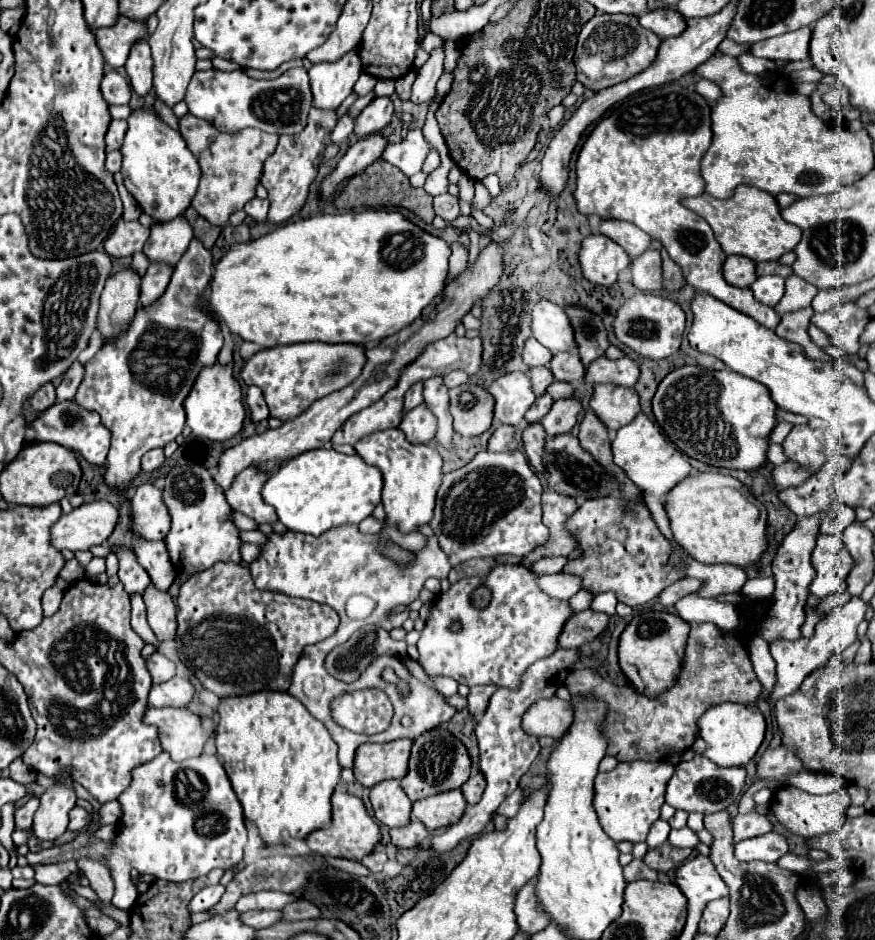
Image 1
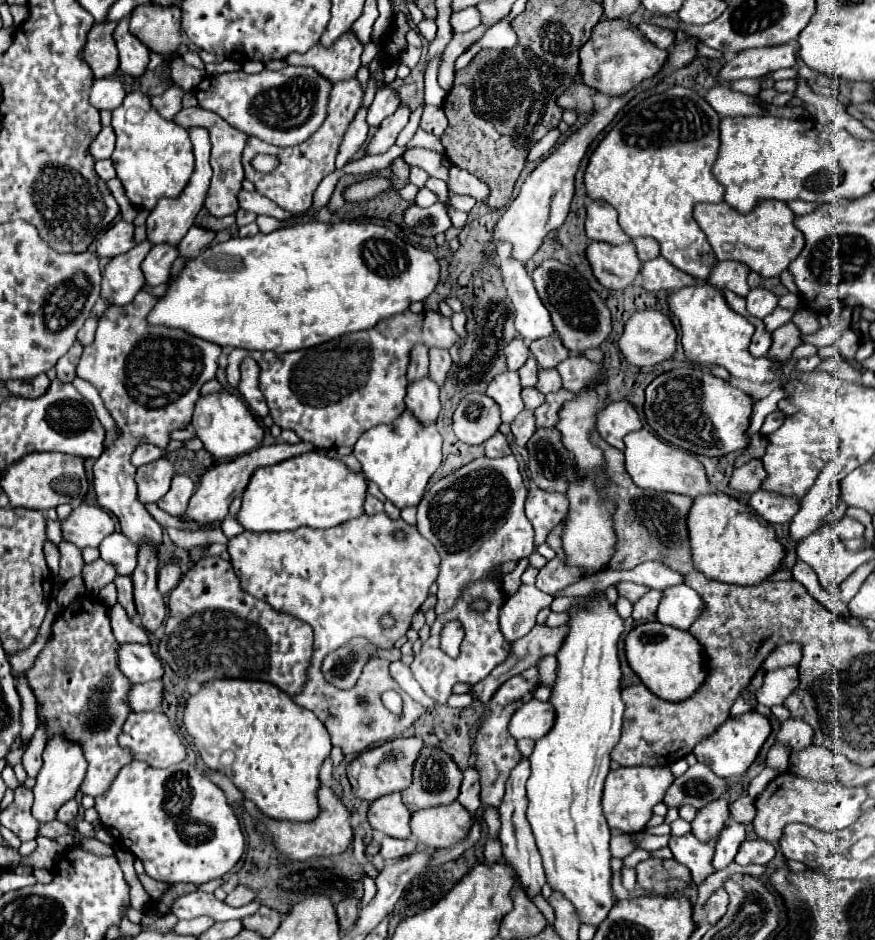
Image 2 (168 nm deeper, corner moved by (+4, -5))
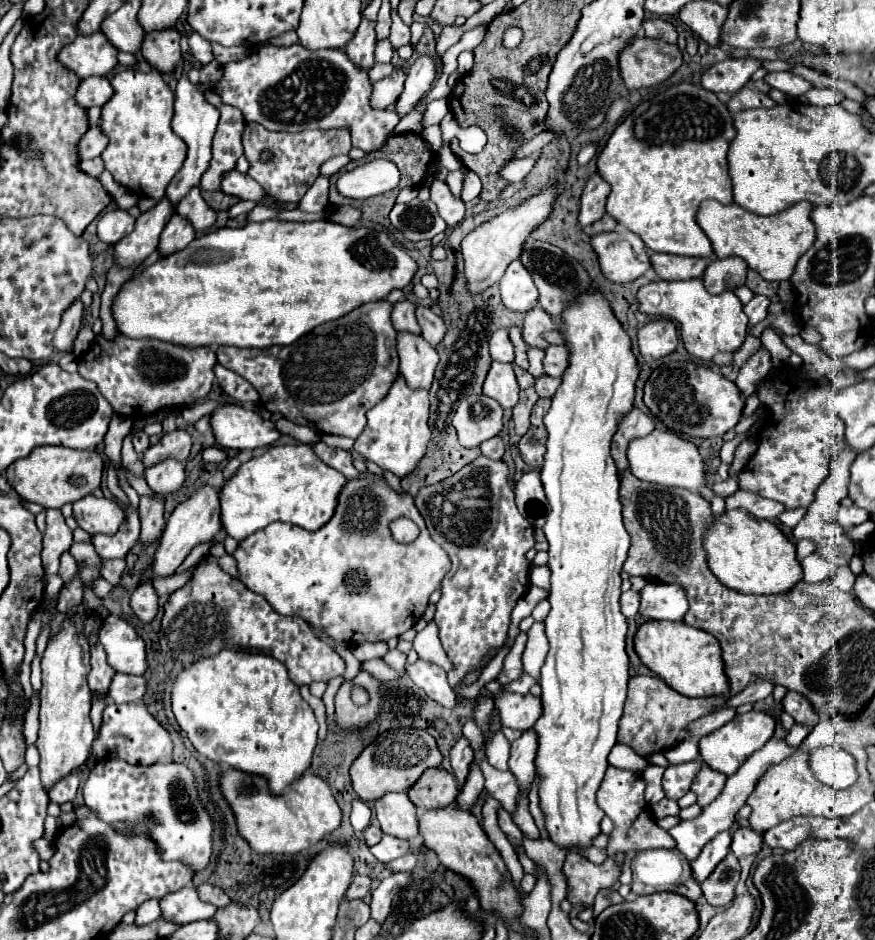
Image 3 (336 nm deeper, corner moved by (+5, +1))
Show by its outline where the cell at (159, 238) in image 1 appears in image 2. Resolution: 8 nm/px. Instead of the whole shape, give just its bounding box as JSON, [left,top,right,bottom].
[146,128,212,244]

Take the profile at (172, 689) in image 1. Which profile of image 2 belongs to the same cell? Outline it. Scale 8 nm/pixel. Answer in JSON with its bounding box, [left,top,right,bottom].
[128,680,164,712]

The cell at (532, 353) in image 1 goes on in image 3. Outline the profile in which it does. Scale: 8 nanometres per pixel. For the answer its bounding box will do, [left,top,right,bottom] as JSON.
[489,330,515,362]

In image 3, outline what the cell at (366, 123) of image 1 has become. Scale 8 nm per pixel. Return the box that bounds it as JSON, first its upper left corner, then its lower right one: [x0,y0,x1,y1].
[371,70,405,110]

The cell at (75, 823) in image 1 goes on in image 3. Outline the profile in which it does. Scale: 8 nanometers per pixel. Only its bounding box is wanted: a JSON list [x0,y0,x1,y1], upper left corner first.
[49,772,79,804]

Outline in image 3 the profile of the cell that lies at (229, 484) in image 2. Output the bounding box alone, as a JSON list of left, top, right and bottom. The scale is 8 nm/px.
[141,486,221,580]

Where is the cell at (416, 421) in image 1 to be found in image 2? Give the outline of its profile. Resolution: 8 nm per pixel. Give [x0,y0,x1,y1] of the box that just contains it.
[404,376,440,424]

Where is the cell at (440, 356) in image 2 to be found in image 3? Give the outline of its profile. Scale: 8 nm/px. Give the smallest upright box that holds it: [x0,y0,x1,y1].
[417,306,445,348]

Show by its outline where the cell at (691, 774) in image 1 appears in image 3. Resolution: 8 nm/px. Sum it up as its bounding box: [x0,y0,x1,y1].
[663,760,701,800]

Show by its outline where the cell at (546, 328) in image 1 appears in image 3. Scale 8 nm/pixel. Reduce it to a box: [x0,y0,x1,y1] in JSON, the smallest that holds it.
[499,260,539,314]

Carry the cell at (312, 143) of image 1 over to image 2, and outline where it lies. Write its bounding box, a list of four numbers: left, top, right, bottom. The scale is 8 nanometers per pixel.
[242,78,364,214]

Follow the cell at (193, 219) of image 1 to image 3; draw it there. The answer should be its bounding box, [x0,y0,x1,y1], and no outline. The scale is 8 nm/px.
[201,190,239,212]

